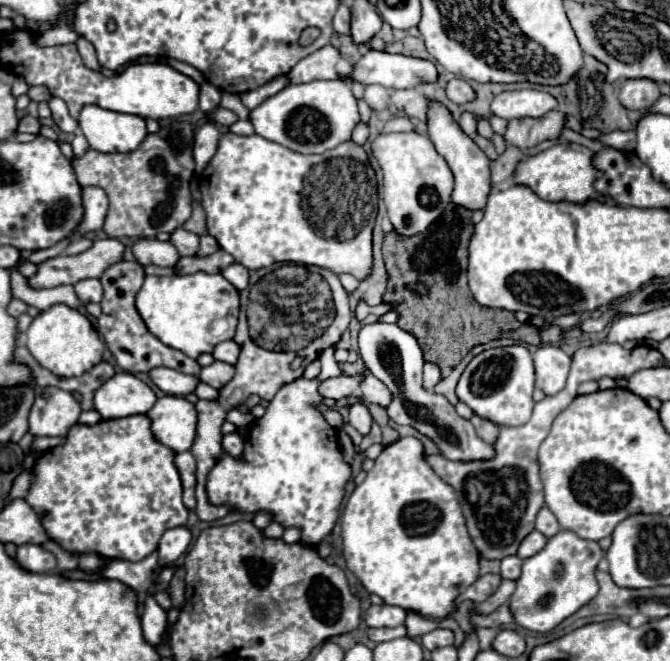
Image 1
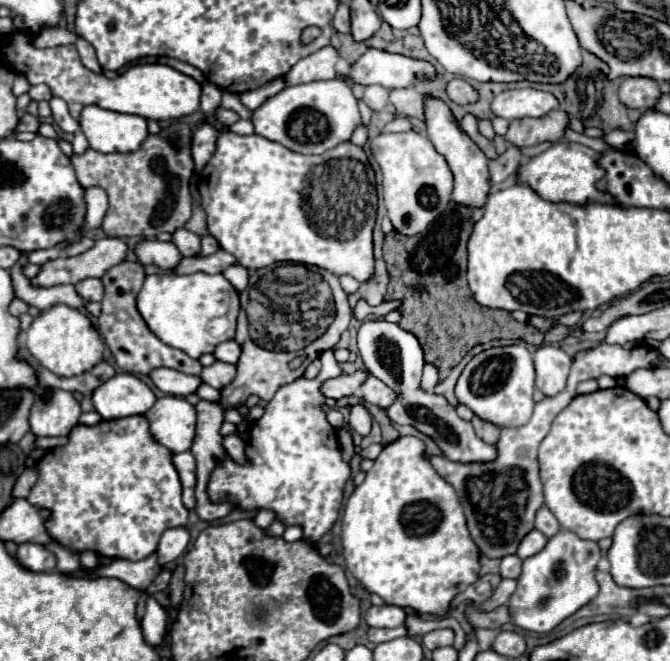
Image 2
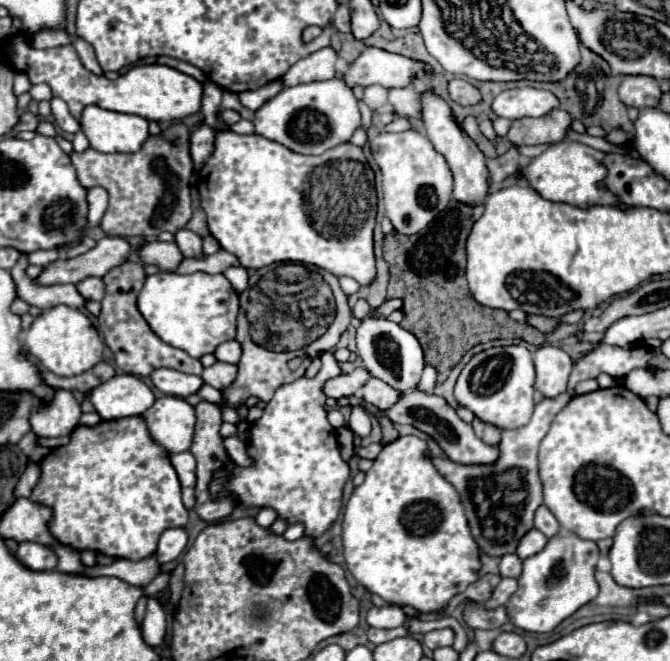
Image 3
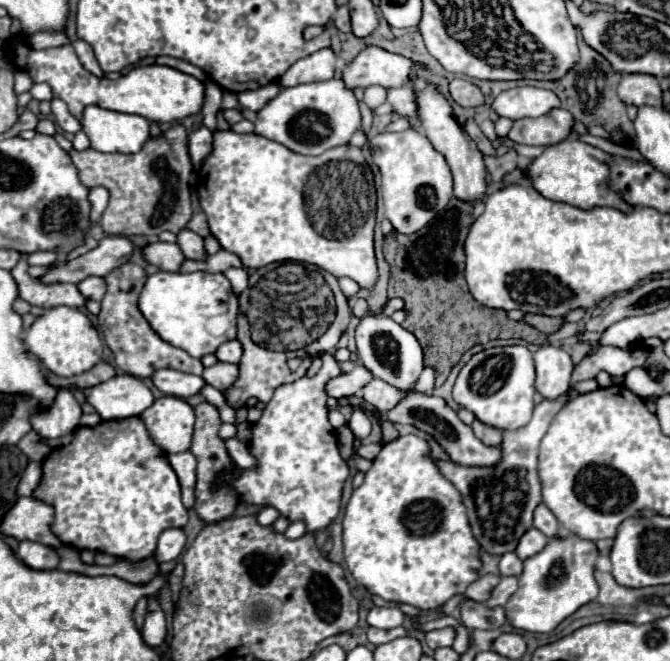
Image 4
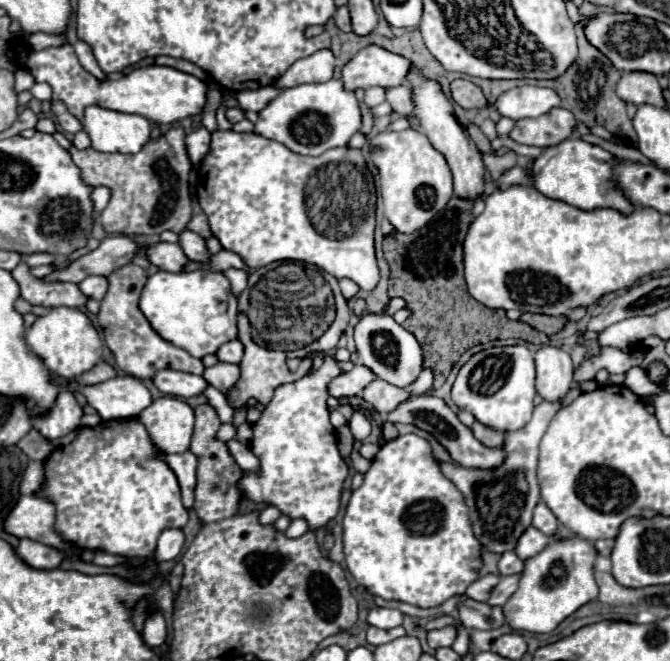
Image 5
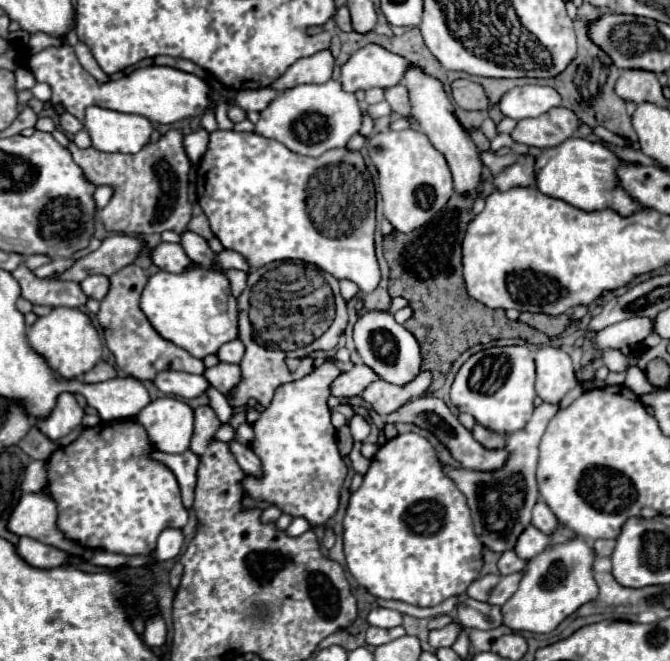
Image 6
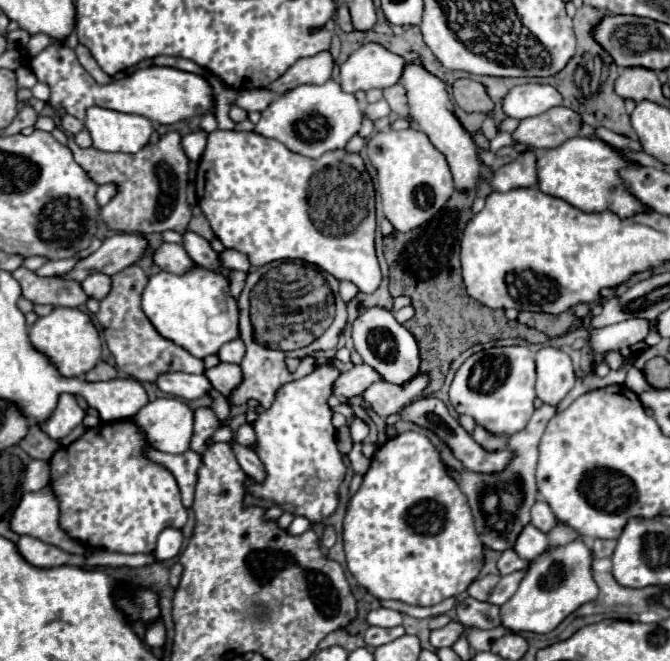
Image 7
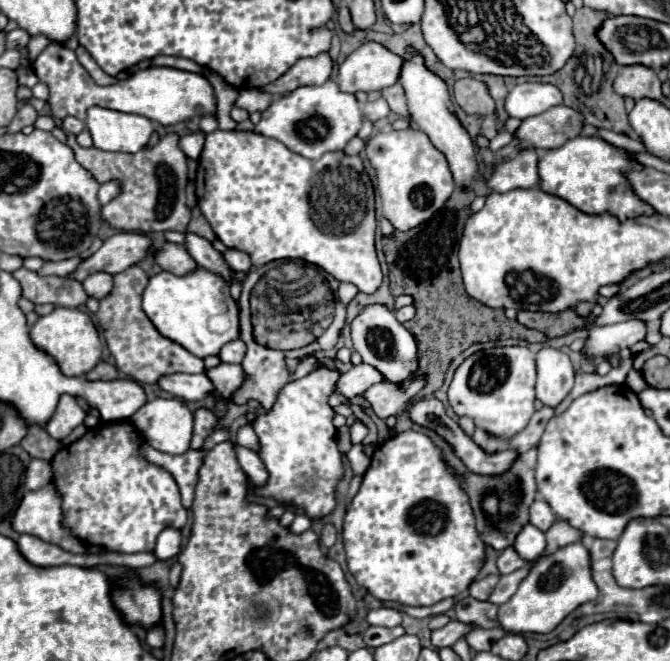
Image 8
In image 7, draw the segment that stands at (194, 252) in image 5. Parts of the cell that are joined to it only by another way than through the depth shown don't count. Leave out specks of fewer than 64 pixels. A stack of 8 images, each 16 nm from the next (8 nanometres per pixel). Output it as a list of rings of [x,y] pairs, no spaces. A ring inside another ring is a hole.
[[[186,232],[184,234],[184,248],[198,266],[212,270],[212,272],[220,272],[224,278],[228,278],[230,270],[222,264],[220,254],[210,246],[208,240],[204,240],[202,236],[198,236],[194,232]]]

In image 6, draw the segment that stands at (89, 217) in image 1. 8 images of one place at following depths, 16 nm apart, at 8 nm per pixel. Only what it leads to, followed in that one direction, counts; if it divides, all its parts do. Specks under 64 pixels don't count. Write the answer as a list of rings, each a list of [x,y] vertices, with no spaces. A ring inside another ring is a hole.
[[[98,186],[96,194],[94,194],[94,200],[96,200],[98,210],[102,210],[108,204],[108,200],[112,198],[112,194],[114,194],[114,188],[112,186]]]

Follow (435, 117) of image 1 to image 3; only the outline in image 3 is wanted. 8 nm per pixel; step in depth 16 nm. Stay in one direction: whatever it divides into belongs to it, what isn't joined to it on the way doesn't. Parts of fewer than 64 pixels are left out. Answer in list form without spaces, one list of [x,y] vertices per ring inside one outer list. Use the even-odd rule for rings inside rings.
[[[428,88],[428,90],[420,92],[420,116],[422,116],[426,136],[434,144],[436,152],[440,152],[446,158],[446,162],[454,174],[454,200],[472,204],[472,206],[482,204],[486,198],[486,192],[488,192],[486,156],[478,150],[476,142],[454,120],[452,108],[448,106],[448,102],[442,96],[438,96],[432,88]]]

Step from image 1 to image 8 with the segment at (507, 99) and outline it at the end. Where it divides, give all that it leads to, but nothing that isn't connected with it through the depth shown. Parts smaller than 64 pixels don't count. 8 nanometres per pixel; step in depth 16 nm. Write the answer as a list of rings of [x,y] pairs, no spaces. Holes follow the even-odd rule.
[[[524,82],[514,86],[506,98],[506,110],[514,118],[530,118],[562,104],[562,92],[548,82]]]

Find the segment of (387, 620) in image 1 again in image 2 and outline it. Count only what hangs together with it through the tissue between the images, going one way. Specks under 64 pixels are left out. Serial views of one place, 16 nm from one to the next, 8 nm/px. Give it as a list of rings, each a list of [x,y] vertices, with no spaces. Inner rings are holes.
[[[372,606],[366,612],[366,622],[372,628],[396,628],[406,620],[406,612],[400,606]]]

